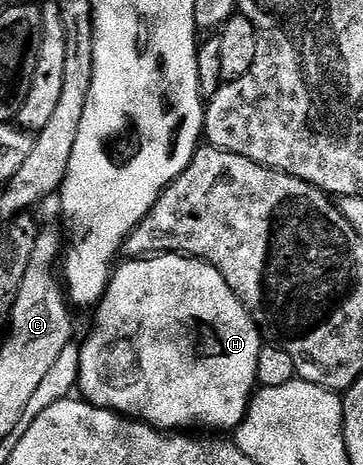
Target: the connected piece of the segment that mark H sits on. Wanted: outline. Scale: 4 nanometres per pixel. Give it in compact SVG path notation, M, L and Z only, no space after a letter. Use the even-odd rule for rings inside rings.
M174 250L164 254L150 254L144 258L129 258L124 261L125 265L122 263L116 269L109 283L108 292L102 296L100 304L96 305L97 325L94 326L89 341L84 341L81 350L80 395L92 400L92 403L114 410L124 410L126 413L136 414L142 421L169 428L183 424L206 424L209 428L240 429L244 425L245 417L249 414L249 401L253 399L255 389L259 384L263 355L261 332L257 329L252 314L245 309L244 302L233 293L233 288L225 281L224 274L216 268L218 267L216 263L205 258L198 258L196 255L193 255L194 257L181 255L185 254Z

